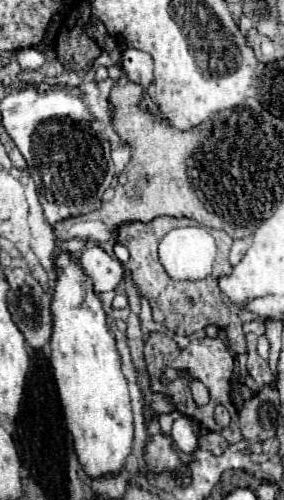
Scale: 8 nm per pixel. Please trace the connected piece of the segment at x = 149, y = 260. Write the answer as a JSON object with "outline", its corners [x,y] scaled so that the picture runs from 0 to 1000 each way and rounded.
{"outline":[[[542,436],[521,448],[500,448],[500,444],[444,448],[444,452],[423,456],[423,468],[415,468],[415,484],[437,488],[458,500],[458,520],[444,524],[444,536],[465,544],[465,560],[486,572],[486,584],[521,596],[521,604],[535,612],[542,644],[570,648],[577,656],[592,656],[599,664],[634,668],[634,672],[669,672],[669,668],[711,660],[718,652],[761,648],[768,656],[782,656],[796,664],[810,696],[831,708],[866,708],[873,700],[866,700],[866,676],[859,676],[859,664],[852,664],[852,644],[824,624],[810,624],[789,612],[782,584],[775,584],[775,572],[768,572],[768,560],[782,552],[817,548],[817,528],[803,524],[817,476],[782,460],[754,460],[754,476],[761,476],[761,492],[768,492],[754,544],[718,560],[676,560],[676,564],[648,560],[648,564],[634,564],[634,560],[606,560],[556,520],[556,484],[613,456],[627,456],[620,436]]]}

